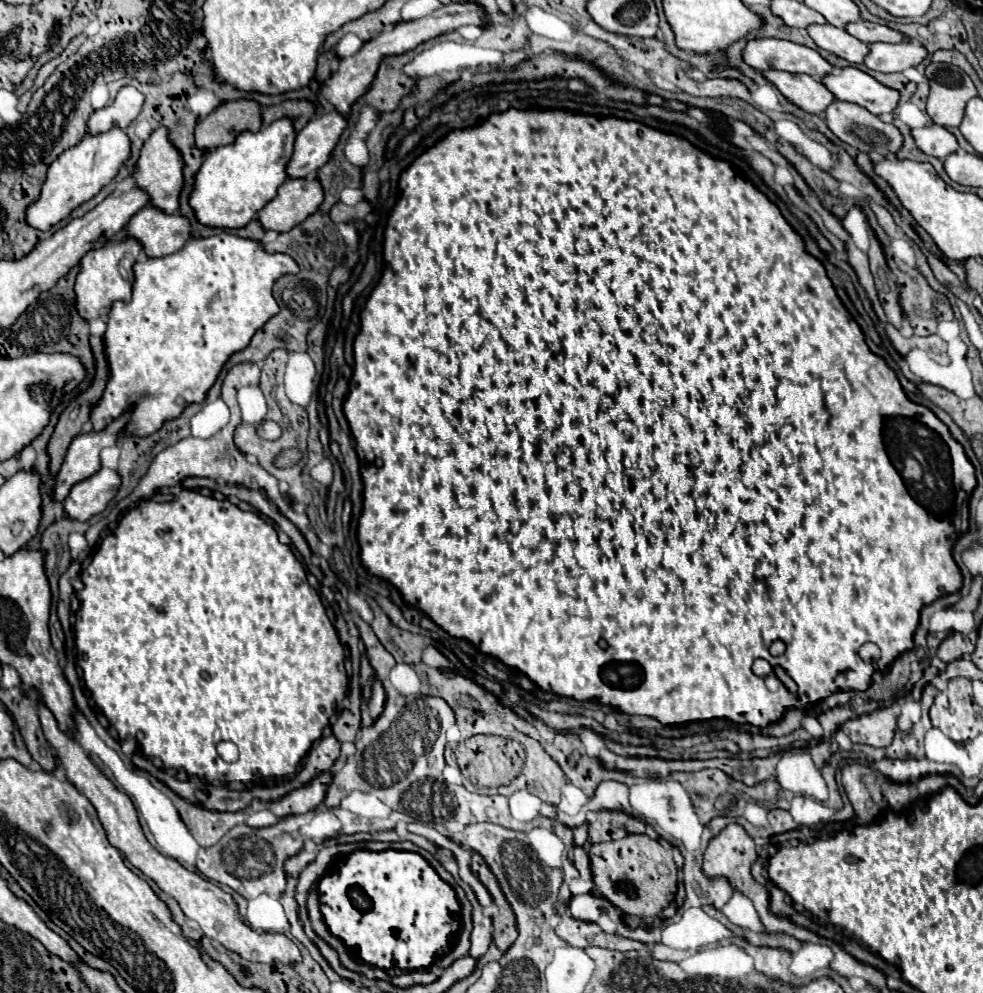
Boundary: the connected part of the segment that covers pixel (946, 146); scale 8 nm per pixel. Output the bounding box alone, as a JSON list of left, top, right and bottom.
[910,127,958,159]

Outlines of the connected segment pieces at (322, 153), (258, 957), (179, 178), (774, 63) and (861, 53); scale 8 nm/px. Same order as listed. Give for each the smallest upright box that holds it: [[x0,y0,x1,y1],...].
[[286,109,348,177],[38,695,300,963],[134,127,184,213],[742,39,834,79],[806,23,868,65]]

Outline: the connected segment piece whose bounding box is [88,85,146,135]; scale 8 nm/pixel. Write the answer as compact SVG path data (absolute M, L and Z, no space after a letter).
M132 85L122 87L112 105L92 113L88 121L88 133L96 135L96 133L110 131L112 127L126 129L140 115L144 99L146 99L144 93L140 93L136 87Z

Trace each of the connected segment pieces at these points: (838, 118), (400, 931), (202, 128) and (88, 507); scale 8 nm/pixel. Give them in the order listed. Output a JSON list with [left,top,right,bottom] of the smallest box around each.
[[824,101,902,155],[318,851,460,971],[196,99,262,151],[64,467,120,521]]

